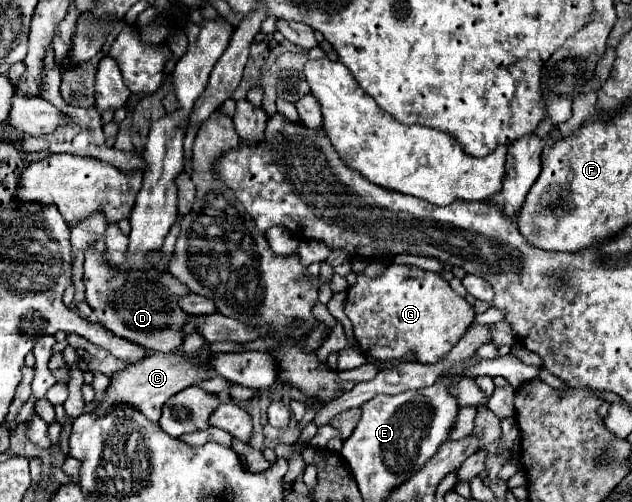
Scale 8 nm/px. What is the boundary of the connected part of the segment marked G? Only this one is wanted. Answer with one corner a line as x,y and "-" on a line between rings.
390,264
378,278
358,274
358,282
348,288
344,312
354,326
360,348
368,356
376,360
402,360
408,354
416,354
418,362
424,364
446,356
474,322
472,306
454,294
440,274
406,264

